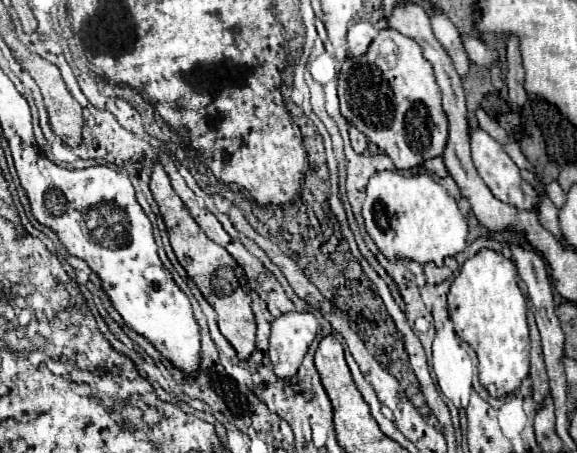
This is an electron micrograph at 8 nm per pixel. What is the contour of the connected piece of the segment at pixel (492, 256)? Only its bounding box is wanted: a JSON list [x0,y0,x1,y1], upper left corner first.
[447,249,529,397]

